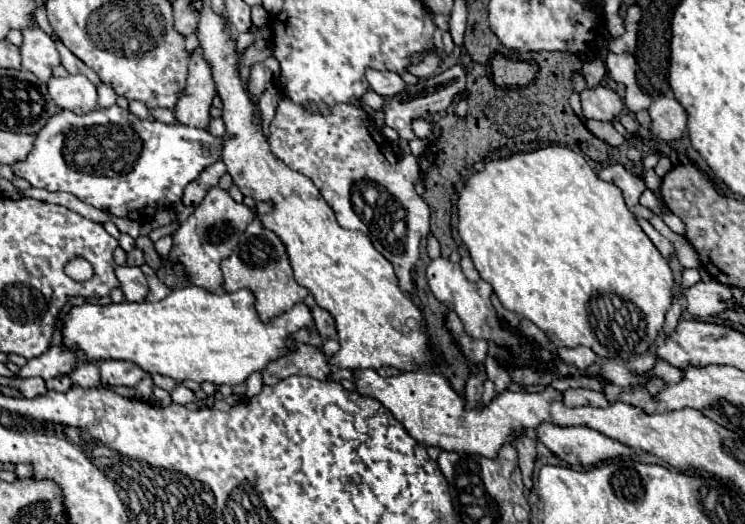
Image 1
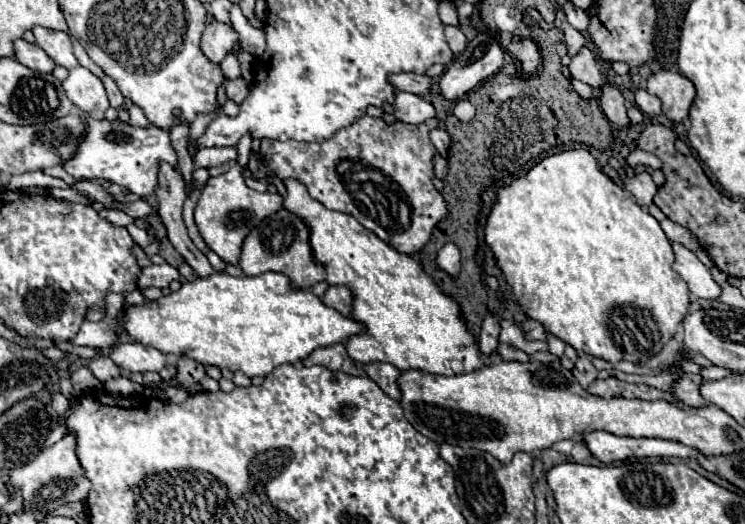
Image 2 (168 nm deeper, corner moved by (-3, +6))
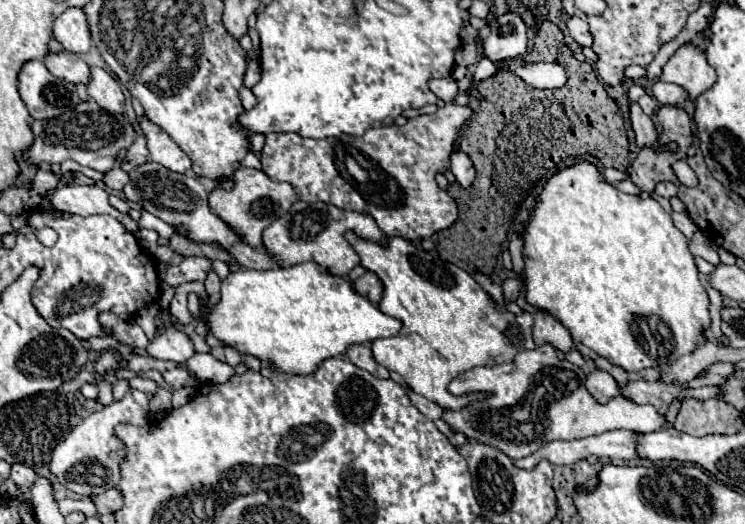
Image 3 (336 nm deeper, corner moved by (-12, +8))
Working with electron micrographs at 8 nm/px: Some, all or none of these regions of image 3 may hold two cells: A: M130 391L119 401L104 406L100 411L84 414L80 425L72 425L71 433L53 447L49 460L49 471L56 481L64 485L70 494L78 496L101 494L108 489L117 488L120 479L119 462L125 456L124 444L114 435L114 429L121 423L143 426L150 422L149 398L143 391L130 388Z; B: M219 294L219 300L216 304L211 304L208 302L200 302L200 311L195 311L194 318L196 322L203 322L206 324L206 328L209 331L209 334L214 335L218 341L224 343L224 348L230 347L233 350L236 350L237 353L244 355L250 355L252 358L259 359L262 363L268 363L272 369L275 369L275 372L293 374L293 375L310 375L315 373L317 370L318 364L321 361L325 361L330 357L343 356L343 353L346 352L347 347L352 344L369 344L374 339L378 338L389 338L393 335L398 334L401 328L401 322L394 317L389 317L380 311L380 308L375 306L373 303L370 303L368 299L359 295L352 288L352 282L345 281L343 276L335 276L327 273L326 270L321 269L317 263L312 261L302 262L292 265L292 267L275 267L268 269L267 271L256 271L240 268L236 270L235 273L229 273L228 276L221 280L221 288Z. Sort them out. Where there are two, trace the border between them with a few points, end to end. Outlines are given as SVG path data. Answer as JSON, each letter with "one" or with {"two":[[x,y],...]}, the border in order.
{"A":"one","B":"one"}

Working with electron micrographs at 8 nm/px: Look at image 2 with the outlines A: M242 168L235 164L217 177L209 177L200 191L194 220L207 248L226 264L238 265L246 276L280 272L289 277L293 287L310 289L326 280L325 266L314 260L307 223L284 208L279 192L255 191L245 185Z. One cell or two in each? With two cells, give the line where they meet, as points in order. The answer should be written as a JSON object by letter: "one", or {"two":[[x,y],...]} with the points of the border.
{"A":{"two":[[283,208],[281,207],[263,218],[246,235],[241,245],[238,264]]}}

